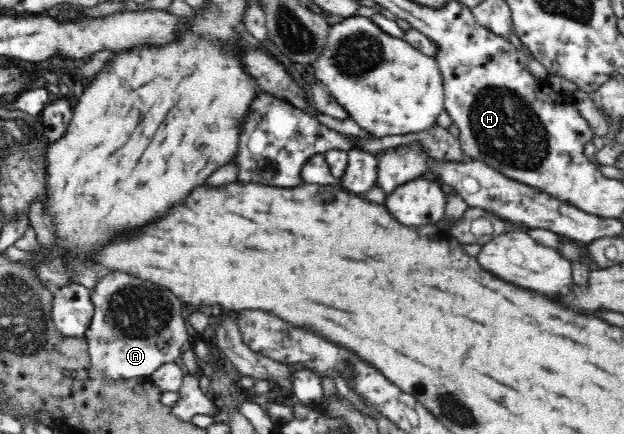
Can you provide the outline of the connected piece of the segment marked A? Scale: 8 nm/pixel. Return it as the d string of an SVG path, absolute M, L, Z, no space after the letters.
M117 270L103 276L89 294L95 313L84 339L98 372L112 379L149 377L163 364L177 362L186 351L189 334L183 318L183 302L167 286Z

